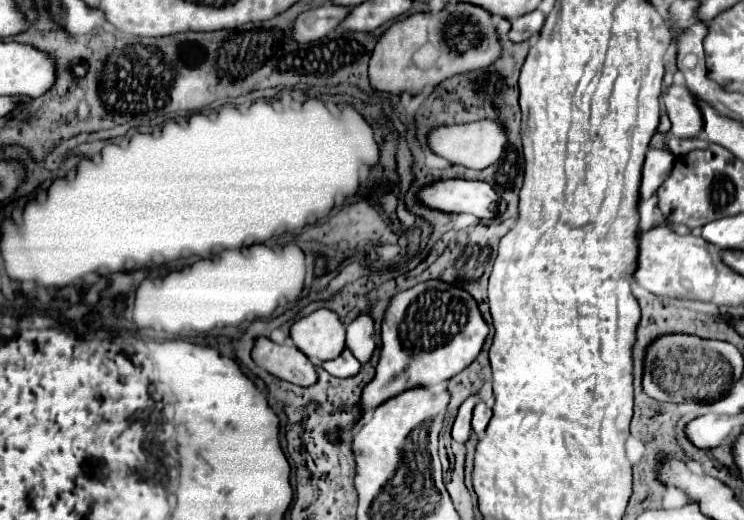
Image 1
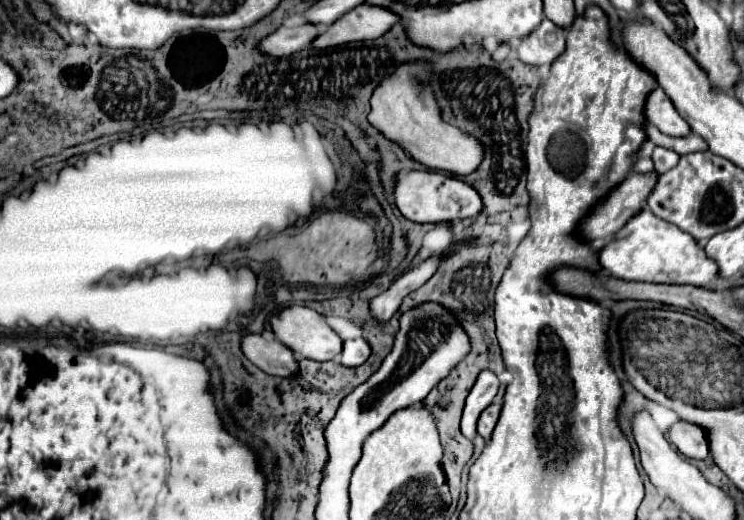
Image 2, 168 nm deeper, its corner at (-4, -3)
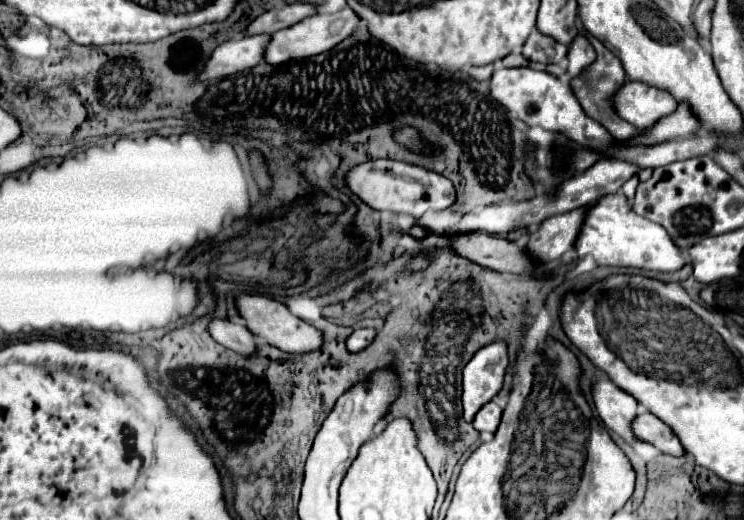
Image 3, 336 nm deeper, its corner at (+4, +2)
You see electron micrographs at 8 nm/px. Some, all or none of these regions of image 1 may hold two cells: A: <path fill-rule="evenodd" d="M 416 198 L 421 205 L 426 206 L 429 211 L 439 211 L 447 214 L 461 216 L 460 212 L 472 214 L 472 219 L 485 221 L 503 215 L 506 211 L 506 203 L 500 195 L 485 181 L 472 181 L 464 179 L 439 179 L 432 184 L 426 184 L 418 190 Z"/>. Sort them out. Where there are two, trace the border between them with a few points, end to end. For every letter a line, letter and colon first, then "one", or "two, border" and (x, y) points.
A: one

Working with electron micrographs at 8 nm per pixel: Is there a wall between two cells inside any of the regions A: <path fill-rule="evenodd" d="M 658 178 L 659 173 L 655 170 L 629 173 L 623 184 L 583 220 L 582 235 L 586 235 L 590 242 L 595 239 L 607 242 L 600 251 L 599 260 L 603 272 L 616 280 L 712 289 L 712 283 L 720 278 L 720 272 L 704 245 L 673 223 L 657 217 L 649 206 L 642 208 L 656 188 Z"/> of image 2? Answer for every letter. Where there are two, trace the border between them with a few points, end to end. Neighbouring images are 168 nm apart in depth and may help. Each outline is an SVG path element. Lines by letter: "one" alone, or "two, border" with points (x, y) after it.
A: two, border (643, 210), (638, 212), (607, 242)

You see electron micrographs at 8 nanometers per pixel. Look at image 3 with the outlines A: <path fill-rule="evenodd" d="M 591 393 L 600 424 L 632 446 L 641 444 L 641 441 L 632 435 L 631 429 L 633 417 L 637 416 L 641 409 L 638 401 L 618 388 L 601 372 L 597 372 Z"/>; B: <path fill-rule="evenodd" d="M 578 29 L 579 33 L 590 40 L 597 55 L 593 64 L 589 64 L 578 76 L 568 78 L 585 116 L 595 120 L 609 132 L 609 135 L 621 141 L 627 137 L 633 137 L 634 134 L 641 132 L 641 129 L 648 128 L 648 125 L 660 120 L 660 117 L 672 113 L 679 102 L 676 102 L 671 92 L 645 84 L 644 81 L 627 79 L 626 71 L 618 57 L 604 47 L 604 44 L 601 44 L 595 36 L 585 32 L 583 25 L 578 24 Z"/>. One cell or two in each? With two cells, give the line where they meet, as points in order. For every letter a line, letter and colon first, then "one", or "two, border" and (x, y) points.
A: one
B: two, border (626, 78), (610, 95), (609, 102), (612, 110), (617, 115), (640, 129)

